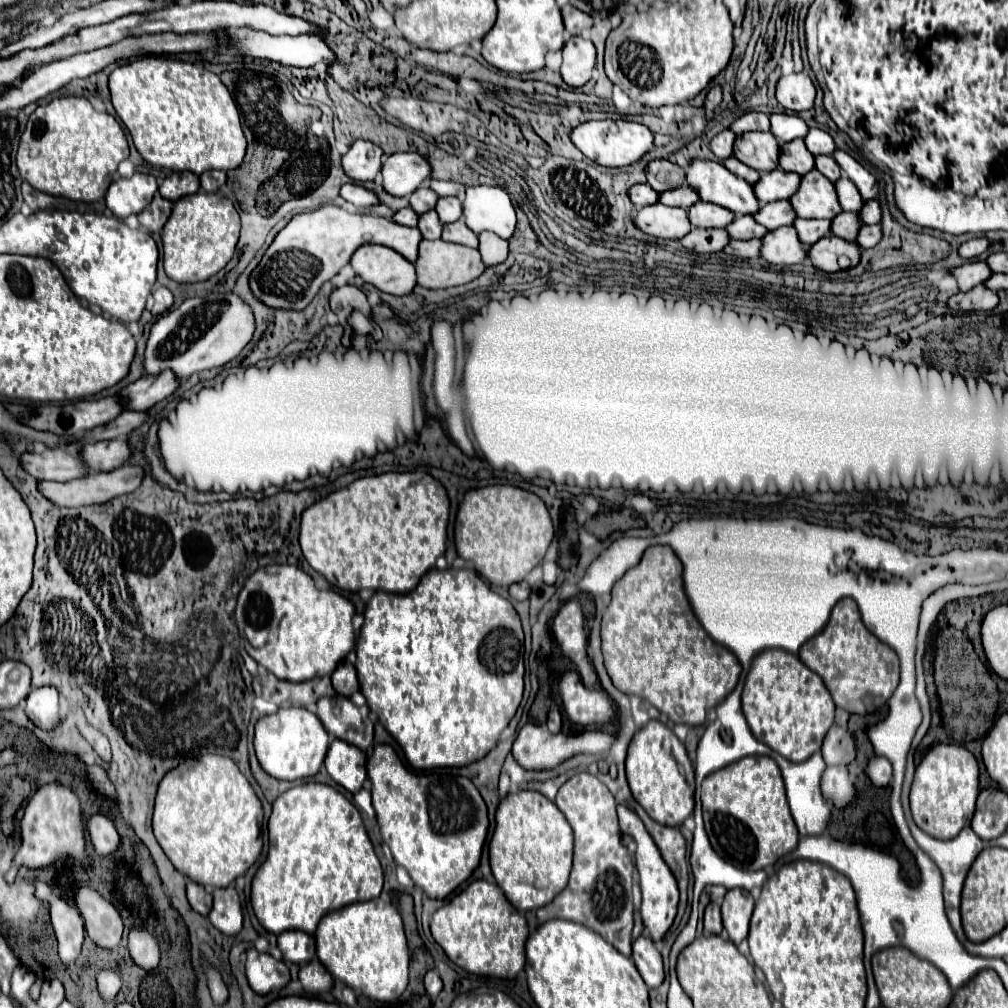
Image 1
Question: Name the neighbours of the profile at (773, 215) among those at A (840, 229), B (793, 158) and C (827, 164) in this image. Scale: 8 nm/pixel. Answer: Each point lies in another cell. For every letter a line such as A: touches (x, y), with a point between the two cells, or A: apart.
A: apart
B: apart
C: apart

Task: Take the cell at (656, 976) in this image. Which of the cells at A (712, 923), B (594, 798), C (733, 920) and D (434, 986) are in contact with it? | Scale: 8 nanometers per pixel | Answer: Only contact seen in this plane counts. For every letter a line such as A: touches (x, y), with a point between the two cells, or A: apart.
A: apart
B: touches (631, 949)
C: apart
D: apart

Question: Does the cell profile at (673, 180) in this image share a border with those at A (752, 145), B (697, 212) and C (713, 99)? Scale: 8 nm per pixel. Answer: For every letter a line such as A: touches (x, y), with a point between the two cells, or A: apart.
A: apart
B: apart
C: apart

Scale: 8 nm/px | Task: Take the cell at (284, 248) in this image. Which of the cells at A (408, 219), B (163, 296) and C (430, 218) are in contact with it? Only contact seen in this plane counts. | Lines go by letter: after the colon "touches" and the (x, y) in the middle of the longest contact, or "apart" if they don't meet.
A: touches (403, 224)
B: apart
C: touches (420, 232)

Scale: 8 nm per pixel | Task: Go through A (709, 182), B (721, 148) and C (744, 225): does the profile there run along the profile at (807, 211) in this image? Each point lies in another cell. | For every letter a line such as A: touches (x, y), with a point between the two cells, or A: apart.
A: apart
B: apart
C: apart

